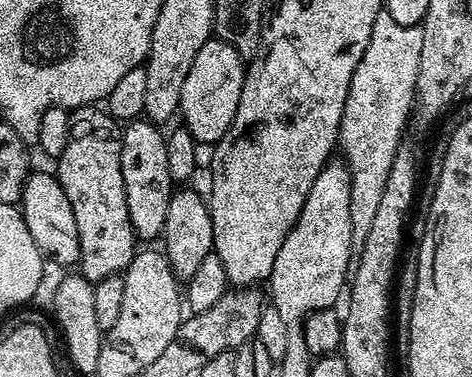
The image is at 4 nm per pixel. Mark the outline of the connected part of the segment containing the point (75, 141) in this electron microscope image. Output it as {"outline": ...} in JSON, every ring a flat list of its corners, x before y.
{"outline":[[97,105,78,107,69,116,69,136,63,145,63,153,55,160,55,174,75,209,75,226,79,228,79,249,81,250,80,274,95,284,103,277,120,275,135,254,135,236,131,217,127,213,127,189,123,185,121,168,121,133,118,120,108,110]]}

